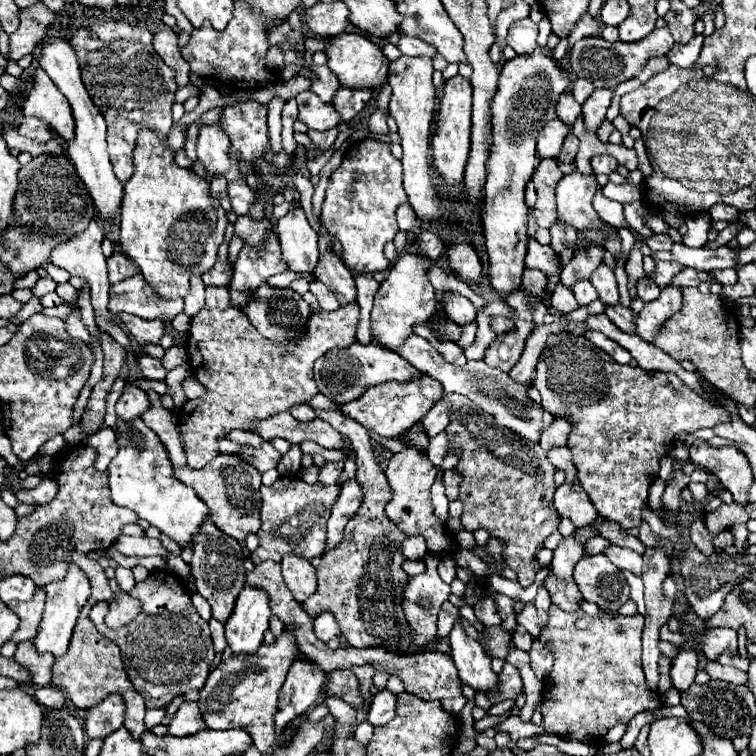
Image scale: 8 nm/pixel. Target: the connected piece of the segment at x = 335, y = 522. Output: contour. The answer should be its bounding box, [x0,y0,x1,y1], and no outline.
[324,481,362,553]

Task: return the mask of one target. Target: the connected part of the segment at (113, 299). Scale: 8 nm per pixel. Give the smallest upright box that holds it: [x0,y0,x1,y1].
[110,275,184,321]

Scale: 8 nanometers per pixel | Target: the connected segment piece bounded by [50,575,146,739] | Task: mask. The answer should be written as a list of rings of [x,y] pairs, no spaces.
[[[88,575],[88,579],[90,579],[92,593],[90,593],[86,605],[82,607],[80,617],[78,617],[78,623],[74,627],[68,653],[64,657],[60,657],[60,659],[54,661],[54,667],[52,667],[52,683],[50,685],[62,689],[68,695],[68,699],[72,701],[72,705],[78,707],[78,709],[88,709],[92,705],[98,705],[102,699],[106,699],[112,693],[122,695],[124,703],[126,703],[124,727],[130,731],[130,735],[134,739],[140,739],[140,735],[146,731],[146,727],[144,727],[146,707],[142,703],[144,699],[132,687],[132,683],[130,683],[130,679],[128,679],[128,675],[124,671],[124,665],[122,665],[122,659],[120,659],[120,649],[116,647],[116,643],[112,643],[110,639],[104,639],[104,635],[100,635],[96,631],[94,623],[88,619],[88,613],[90,613],[90,609],[96,603],[100,603],[100,601],[110,603],[114,599],[114,591],[110,589],[106,575]]]

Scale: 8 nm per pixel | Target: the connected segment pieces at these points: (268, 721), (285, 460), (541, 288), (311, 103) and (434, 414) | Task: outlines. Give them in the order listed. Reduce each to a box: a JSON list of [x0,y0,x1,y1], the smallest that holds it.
[[198,629,298,755],[278,445,302,475],[522,269,546,295],[296,91,340,131],[422,399,450,437]]

